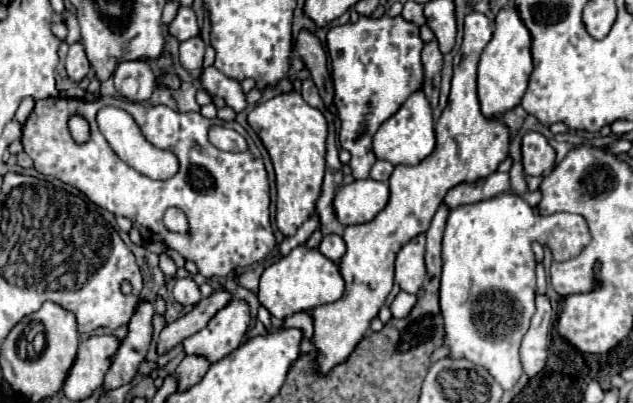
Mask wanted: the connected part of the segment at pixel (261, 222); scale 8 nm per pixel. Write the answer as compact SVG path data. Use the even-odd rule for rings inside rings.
M47 98L47 100L37 100L35 108L31 112L31 116L27 118L25 126L23 126L23 146L25 152L33 158L35 162L35 170L45 174L45 176L55 176L61 182L75 186L77 190L81 190L91 202L95 202L97 206L109 210L111 214L119 214L125 216L133 222L135 228L141 230L143 240L147 242L163 242L165 246L169 246L171 250L179 252L185 260L191 260L197 264L201 276L205 278L213 278L213 276L229 276L231 270L235 270L237 266L251 266L259 260L263 260L273 248L275 248L275 236L271 232L270 224L270 194L269 182L267 182L267 172L263 166L263 158L259 148L255 146L255 142L251 140L251 136L247 134L247 130L237 124L237 122L229 122L229 128L241 132L249 144L247 152L223 152L219 148L215 148L209 140L207 140L207 130L211 124L225 124L219 118L207 120L203 118L199 112L175 112L167 106L145 106L145 104L137 104L137 102L129 102L123 98L101 98L97 102L87 102L87 100L73 100L73 98ZM105 106L115 106L115 108L123 108L133 116L135 122L141 129L145 138L155 144L157 148L165 148L173 154L177 154L179 158L179 172L169 178L169 180L151 180L143 174L137 174L131 166L127 166L109 146L109 142L103 138L103 134L97 128L95 122L95 114L99 112L99 108ZM73 114L83 116L85 120L89 120L91 124L91 138L83 144L77 144L69 132L69 118ZM169 206L177 206L185 212L187 220L189 220L189 232L187 234L177 234L177 232L169 232L163 226L163 214Z

